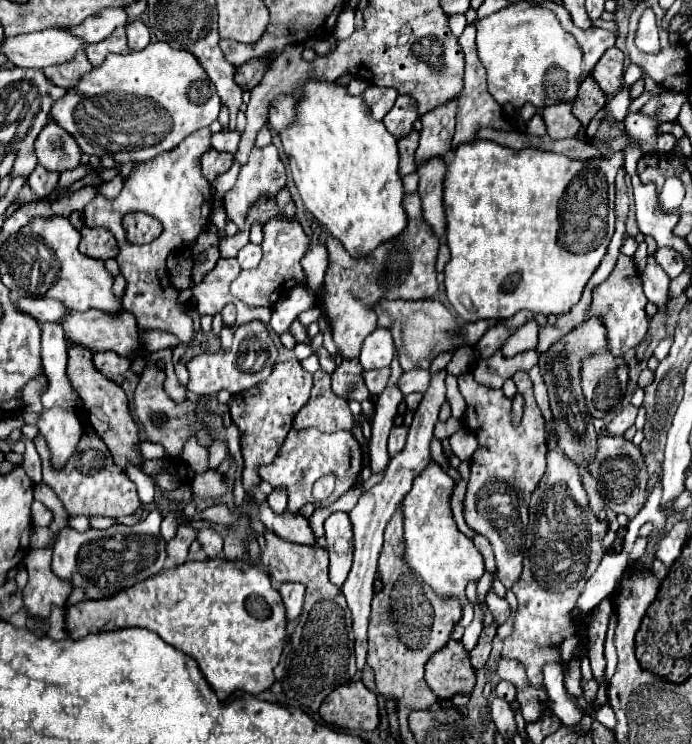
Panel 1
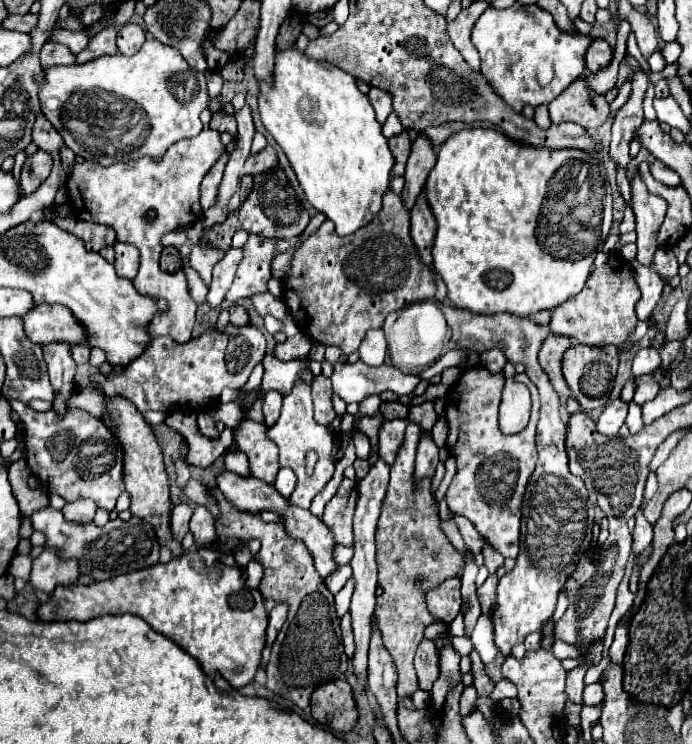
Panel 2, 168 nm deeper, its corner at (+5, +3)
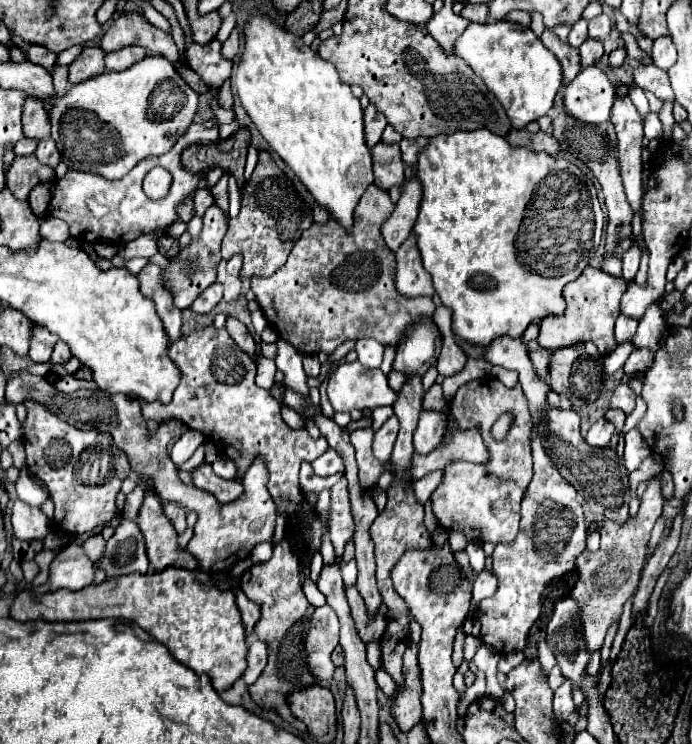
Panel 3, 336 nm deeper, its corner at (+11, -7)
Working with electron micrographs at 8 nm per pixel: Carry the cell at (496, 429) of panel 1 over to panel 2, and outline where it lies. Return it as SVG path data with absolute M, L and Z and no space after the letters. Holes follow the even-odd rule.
M470 368L460 376L458 386L450 394L450 402L446 404L444 414L448 424L446 446L450 454L456 458L456 476L446 492L446 502L450 512L468 518L476 526L480 536L490 546L494 546L494 550L498 550L504 558L516 558L520 544L522 498L528 478L532 476L536 464L534 430L538 422L540 400L538 390L530 382L530 378L526 374L516 374L514 380L524 382L532 392L532 416L524 432L504 436L498 430L502 380L504 380L502 372L490 372L486 368Z

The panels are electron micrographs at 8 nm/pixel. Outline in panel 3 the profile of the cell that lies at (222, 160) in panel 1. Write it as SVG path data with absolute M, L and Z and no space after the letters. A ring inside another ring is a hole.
M198 190L194 194L194 214L196 216L204 216L206 208L210 208L214 204L214 198L210 194L210 190Z

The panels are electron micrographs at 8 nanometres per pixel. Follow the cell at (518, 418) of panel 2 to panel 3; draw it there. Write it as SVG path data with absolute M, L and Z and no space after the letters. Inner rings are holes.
M508 412L500 414L500 418L498 418L496 424L492 426L492 436L494 436L494 440L498 440L498 442L504 440L504 438L508 436L510 428L512 428L512 414L508 414Z

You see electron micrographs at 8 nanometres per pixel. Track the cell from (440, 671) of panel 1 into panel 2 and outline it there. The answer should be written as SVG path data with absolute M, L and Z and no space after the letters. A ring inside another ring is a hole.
M422 640L416 658L414 658L414 668L418 674L418 686L424 692L430 692L434 680L438 678L438 648L434 646L432 640Z

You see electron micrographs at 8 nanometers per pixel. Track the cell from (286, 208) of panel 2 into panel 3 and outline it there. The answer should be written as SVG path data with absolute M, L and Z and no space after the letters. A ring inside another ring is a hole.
M262 150L254 172L244 186L240 214L228 222L228 232L222 240L222 258L228 260L234 254L242 254L242 276L272 276L286 262L300 234L310 226L312 210L306 208L304 200L296 194L292 182L282 174L270 154Z

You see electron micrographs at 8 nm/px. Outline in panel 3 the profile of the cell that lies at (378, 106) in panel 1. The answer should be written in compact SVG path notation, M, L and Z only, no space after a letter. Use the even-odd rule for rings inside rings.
M368 104L368 108L364 110L364 134L366 134L366 142L370 148L380 142L384 126L386 126L384 114L378 112L374 104Z

